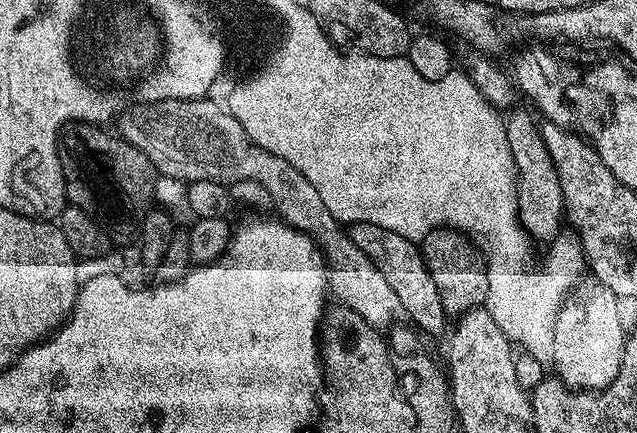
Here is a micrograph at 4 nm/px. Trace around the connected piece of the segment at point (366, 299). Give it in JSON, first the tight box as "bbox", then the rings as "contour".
{"bbox":[124,97,407,332],"contour":[[[209,97],[169,98],[143,105],[142,130],[128,131],[124,134],[125,141],[140,148],[140,152],[152,160],[155,171],[163,178],[175,178],[187,184],[200,180],[223,184],[259,182],[270,193],[273,209],[278,209],[277,217],[301,234],[307,234],[318,245],[326,260],[329,293],[333,297],[335,294],[341,305],[364,316],[364,320],[380,332],[389,331],[395,323],[405,319],[407,313],[404,304],[400,304],[400,296],[392,292],[380,268],[376,268],[376,264],[360,252],[343,223],[328,212],[324,200],[320,200],[320,194],[295,174],[292,164],[280,156],[272,156],[267,150],[261,150],[225,105],[217,106],[210,101]]]}

